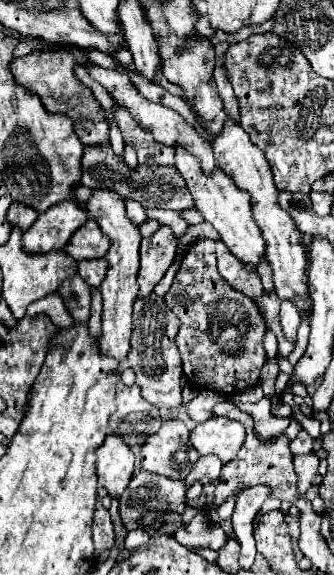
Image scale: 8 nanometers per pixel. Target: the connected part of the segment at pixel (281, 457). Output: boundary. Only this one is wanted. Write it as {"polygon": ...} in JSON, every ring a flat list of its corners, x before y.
{"polygon":[[219,402,217,406,213,406,213,416,227,416,231,420,237,420,245,426,245,442,241,444,239,454,227,462,221,470,221,478,217,482,215,488,215,496,213,496,213,508,219,508,229,496,235,496,237,490,245,490,257,484,265,484,271,488,269,496,271,498,279,498,279,500,295,500,297,498,297,478,295,478,295,470,293,470,293,456,289,454,290,440,285,434,277,436,275,440,261,440,255,430,253,430,253,420,249,414,241,412,235,404,231,402]]}

